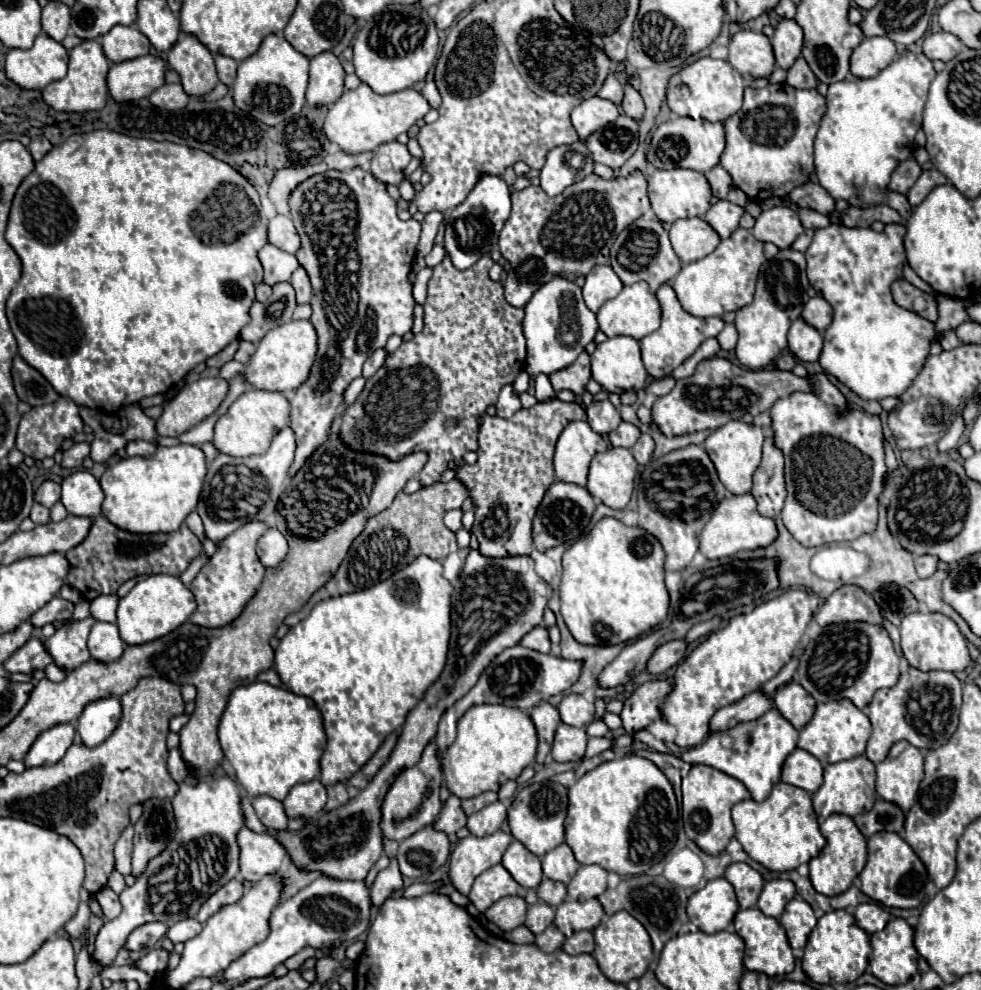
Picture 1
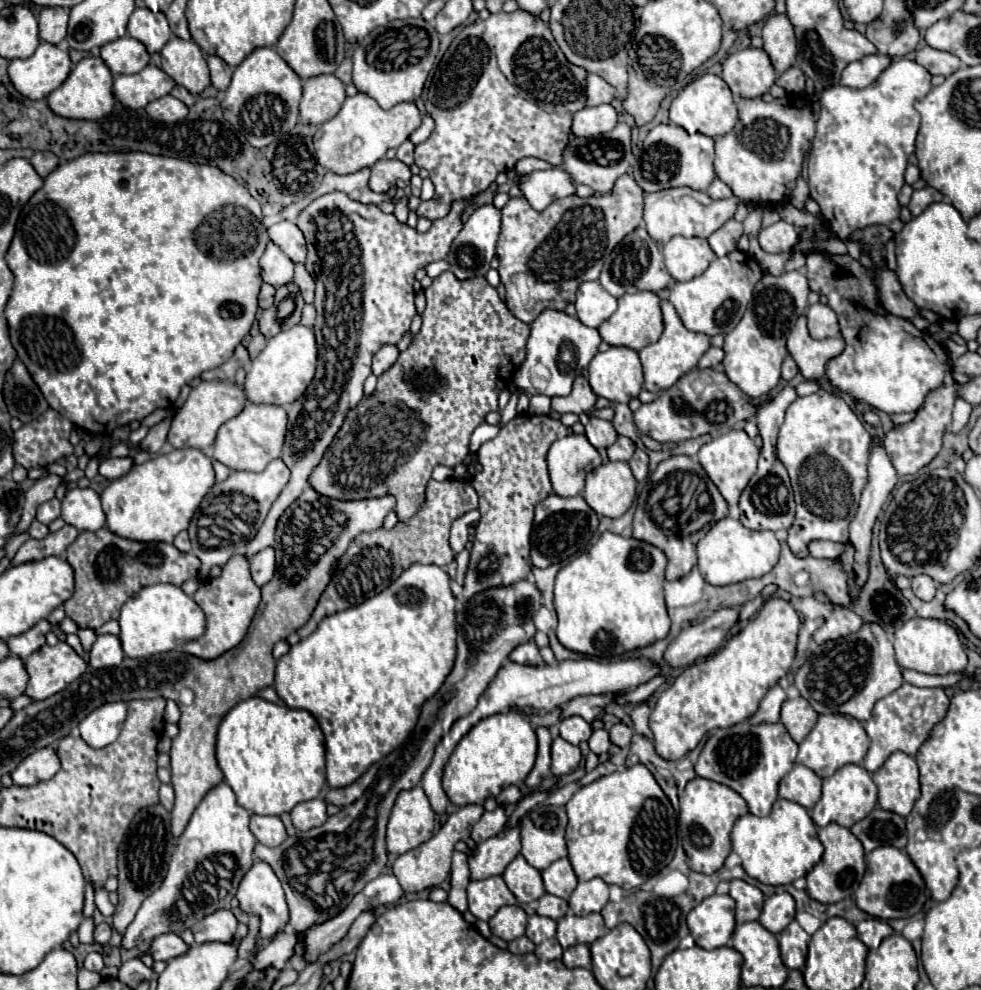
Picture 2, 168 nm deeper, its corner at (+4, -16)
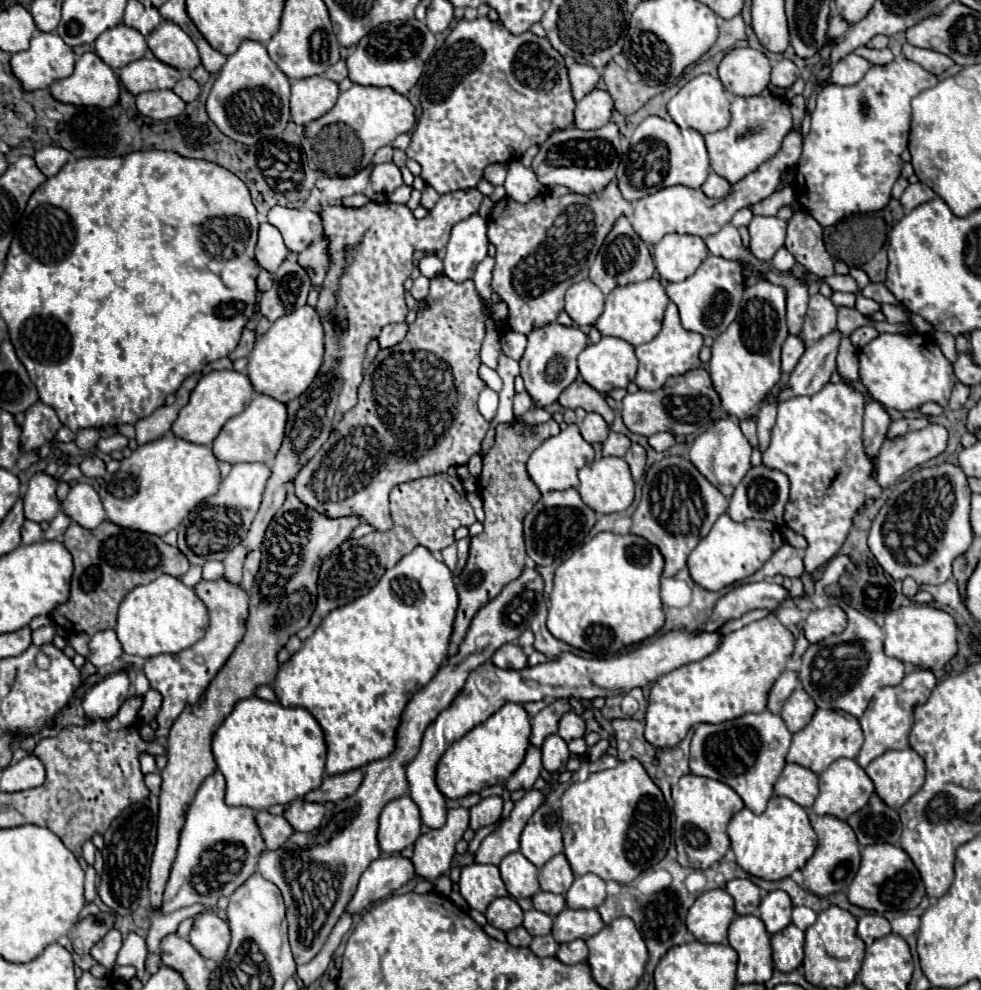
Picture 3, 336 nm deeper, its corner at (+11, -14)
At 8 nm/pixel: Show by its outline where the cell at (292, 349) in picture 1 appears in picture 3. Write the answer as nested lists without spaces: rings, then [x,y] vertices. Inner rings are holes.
[[[305,304],[299,310],[277,318],[271,328],[255,342],[253,352],[249,354],[249,378],[259,394],[267,394],[283,404],[295,400],[319,372],[323,364],[323,326],[319,322],[319,312]]]

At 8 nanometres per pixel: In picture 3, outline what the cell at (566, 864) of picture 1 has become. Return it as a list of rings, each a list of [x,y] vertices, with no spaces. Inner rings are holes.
[[[557,854],[551,858],[543,868],[539,876],[541,890],[553,892],[553,894],[567,894],[573,882],[573,870],[565,858],[565,854]]]

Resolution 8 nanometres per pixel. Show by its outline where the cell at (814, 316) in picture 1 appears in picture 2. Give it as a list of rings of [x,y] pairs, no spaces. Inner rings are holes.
[[[826,304],[810,306],[808,312],[806,312],[806,318],[808,318],[808,332],[816,340],[834,338],[834,336],[840,334],[836,314]]]

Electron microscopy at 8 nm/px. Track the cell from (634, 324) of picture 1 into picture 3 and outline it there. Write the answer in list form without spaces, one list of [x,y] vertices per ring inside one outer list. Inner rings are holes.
[[[657,278],[619,286],[605,298],[605,310],[597,320],[597,328],[599,328],[601,336],[623,338],[633,346],[645,344],[659,334],[667,304],[669,304],[669,298],[665,294],[665,286]]]

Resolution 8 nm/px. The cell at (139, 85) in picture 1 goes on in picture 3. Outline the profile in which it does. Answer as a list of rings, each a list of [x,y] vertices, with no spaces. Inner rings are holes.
[[[139,58],[127,66],[121,68],[119,72],[121,84],[131,92],[131,94],[141,94],[147,90],[163,90],[163,88],[173,88],[175,82],[181,80],[181,70],[157,60],[157,58]]]

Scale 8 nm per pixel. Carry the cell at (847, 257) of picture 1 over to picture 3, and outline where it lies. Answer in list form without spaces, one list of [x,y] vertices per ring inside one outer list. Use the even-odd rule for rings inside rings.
[[[879,334],[873,342],[859,350],[859,374],[873,400],[885,408],[915,410],[925,402],[947,406],[955,376],[951,362],[939,346],[923,334]]]

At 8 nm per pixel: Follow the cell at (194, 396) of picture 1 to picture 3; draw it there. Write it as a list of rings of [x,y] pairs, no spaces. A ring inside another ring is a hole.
[[[213,370],[207,376],[203,376],[201,382],[195,386],[189,404],[181,408],[171,432],[193,444],[213,444],[223,424],[229,418],[241,414],[245,406],[251,402],[251,396],[253,396],[253,386],[245,374],[237,370]]]

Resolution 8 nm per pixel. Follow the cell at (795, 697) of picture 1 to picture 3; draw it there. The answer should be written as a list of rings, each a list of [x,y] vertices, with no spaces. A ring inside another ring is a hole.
[[[799,686],[785,702],[785,706],[781,710],[781,718],[785,720],[789,732],[793,734],[793,732],[799,732],[803,726],[807,726],[807,722],[815,714],[815,710],[817,710],[817,706],[815,706],[813,698]]]

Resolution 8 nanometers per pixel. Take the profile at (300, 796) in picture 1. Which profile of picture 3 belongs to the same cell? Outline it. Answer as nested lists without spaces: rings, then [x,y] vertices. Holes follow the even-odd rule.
[[[295,800],[289,810],[285,812],[285,818],[297,832],[307,832],[315,830],[315,826],[321,824],[325,816],[325,806],[317,802],[305,802],[305,800]]]

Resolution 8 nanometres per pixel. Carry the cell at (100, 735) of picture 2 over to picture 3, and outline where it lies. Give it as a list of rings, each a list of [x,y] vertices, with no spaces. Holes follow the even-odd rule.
[[[117,670],[101,678],[97,684],[89,688],[89,692],[83,698],[85,716],[91,720],[97,718],[107,720],[115,716],[119,706],[129,696],[129,686],[131,686],[131,678],[127,670]]]

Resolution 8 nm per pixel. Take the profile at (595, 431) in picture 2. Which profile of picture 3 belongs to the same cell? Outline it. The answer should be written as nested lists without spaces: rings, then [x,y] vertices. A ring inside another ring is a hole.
[[[587,414],[585,420],[579,424],[579,430],[581,430],[581,436],[593,444],[593,442],[605,442],[607,440],[607,434],[609,434],[609,426],[607,422],[603,420],[601,414]]]

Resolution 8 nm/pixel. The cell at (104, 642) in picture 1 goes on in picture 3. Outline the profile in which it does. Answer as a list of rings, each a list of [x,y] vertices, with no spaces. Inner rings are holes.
[[[101,630],[91,638],[87,660],[103,670],[103,668],[111,666],[121,654],[123,654],[123,650],[121,650],[115,630]]]

